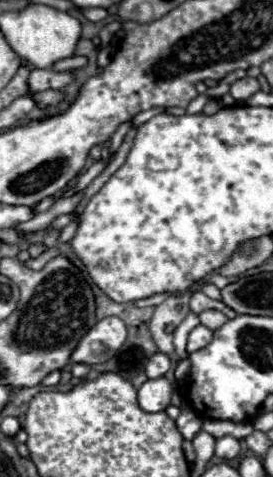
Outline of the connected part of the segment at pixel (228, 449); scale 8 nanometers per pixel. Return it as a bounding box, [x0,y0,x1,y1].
[215,436,241,460]

